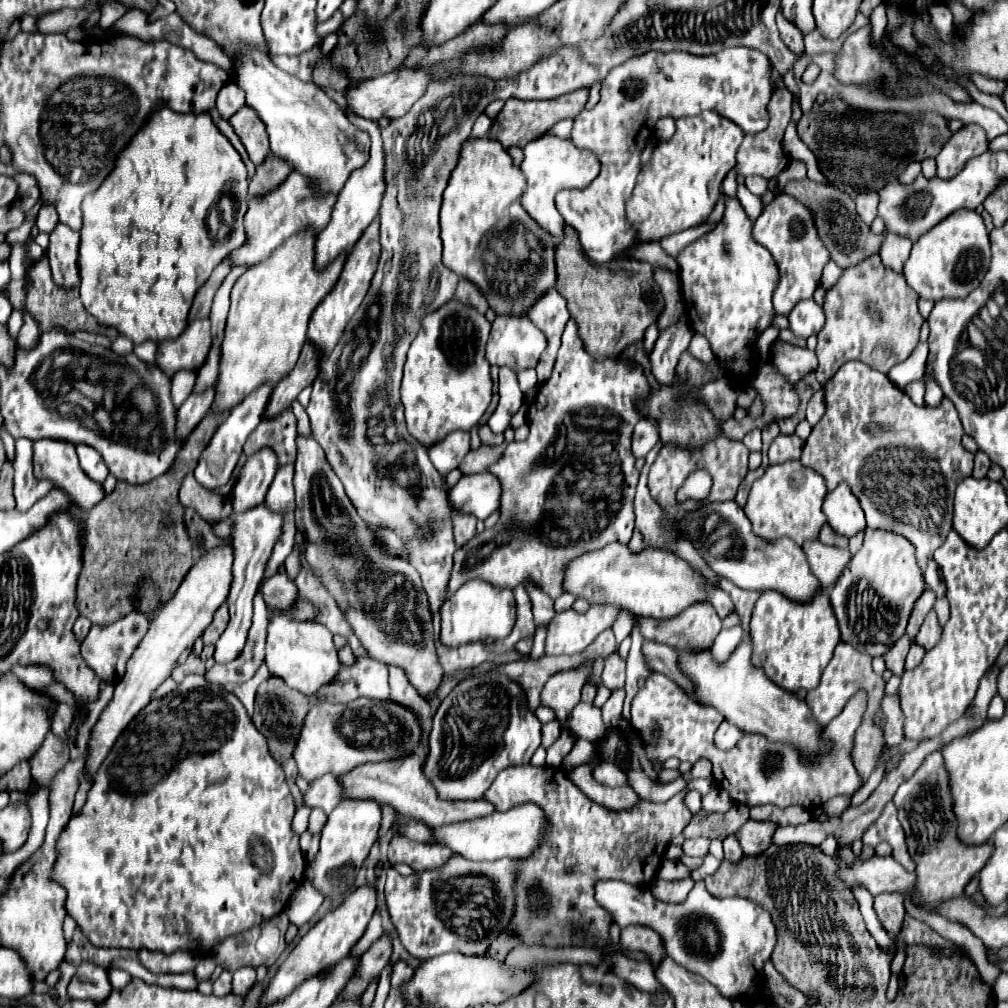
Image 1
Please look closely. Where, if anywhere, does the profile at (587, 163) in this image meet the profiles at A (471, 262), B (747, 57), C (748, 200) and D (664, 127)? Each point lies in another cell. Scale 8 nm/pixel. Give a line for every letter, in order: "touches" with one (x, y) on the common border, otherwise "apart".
A: touches (525, 209)
B: touches (578, 187)
C: apart
D: apart

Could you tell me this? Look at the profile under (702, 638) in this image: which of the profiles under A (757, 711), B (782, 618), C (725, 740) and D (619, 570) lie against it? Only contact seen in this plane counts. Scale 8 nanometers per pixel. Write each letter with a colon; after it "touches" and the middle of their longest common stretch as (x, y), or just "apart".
A: touches (692, 650)
B: apart
C: apart
D: touches (672, 616)

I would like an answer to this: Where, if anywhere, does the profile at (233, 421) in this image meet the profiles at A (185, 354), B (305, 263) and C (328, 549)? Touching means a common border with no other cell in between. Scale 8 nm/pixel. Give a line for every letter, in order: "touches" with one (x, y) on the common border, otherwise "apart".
A: apart
B: touches (249, 394)
C: apart

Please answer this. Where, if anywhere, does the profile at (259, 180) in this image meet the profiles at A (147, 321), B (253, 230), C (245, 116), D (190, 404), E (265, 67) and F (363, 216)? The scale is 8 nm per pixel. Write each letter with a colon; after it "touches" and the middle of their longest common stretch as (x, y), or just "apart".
A: touches (248, 189)
B: touches (271, 188)
C: touches (264, 160)
D: apart
E: touches (283, 160)
F: apart

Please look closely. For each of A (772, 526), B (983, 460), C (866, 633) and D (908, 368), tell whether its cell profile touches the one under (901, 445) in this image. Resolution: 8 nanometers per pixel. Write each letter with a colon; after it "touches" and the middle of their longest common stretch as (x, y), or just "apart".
A: touches (815, 472)
B: touches (972, 464)
C: touches (903, 536)
D: touches (893, 382)

